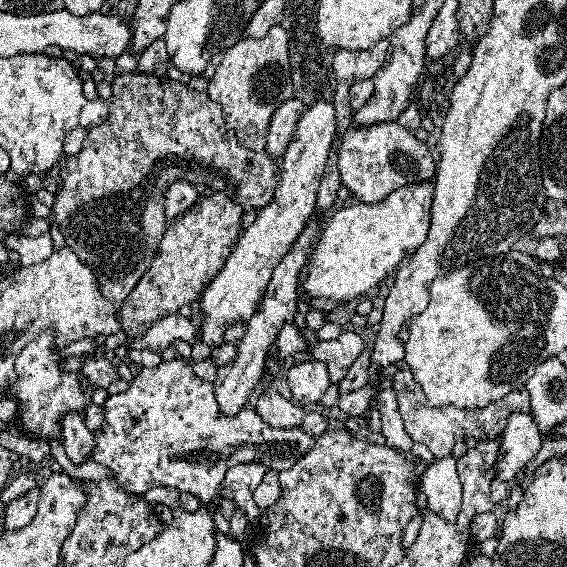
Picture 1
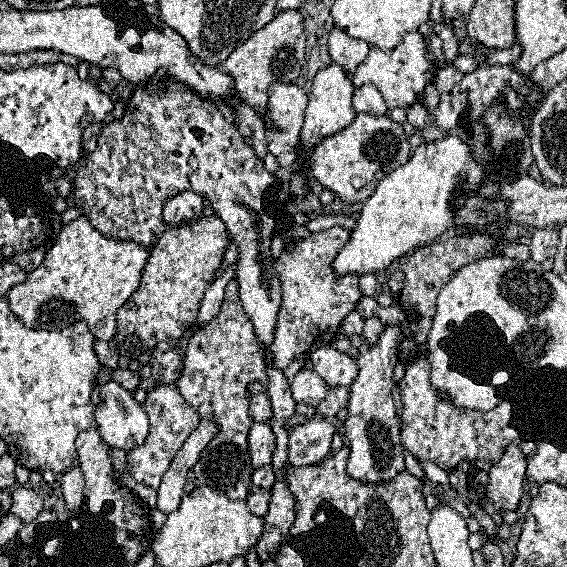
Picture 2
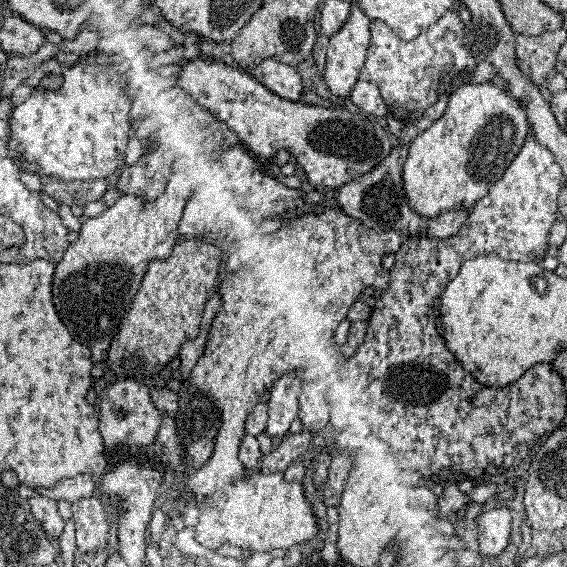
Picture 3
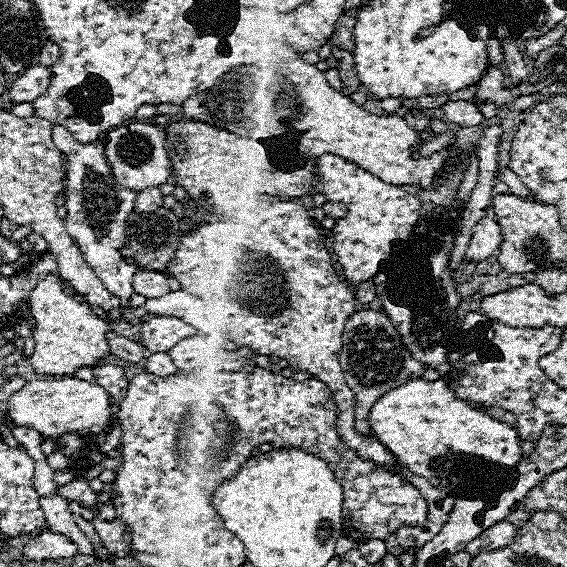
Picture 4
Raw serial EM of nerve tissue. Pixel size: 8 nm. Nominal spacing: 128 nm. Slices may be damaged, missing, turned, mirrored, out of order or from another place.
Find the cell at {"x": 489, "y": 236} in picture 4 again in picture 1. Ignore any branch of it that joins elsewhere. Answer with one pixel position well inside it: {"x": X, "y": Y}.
{"x": 284, "y": 122}

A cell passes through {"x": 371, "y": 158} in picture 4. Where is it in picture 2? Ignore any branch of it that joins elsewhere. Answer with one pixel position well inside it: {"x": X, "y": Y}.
{"x": 86, "y": 277}

